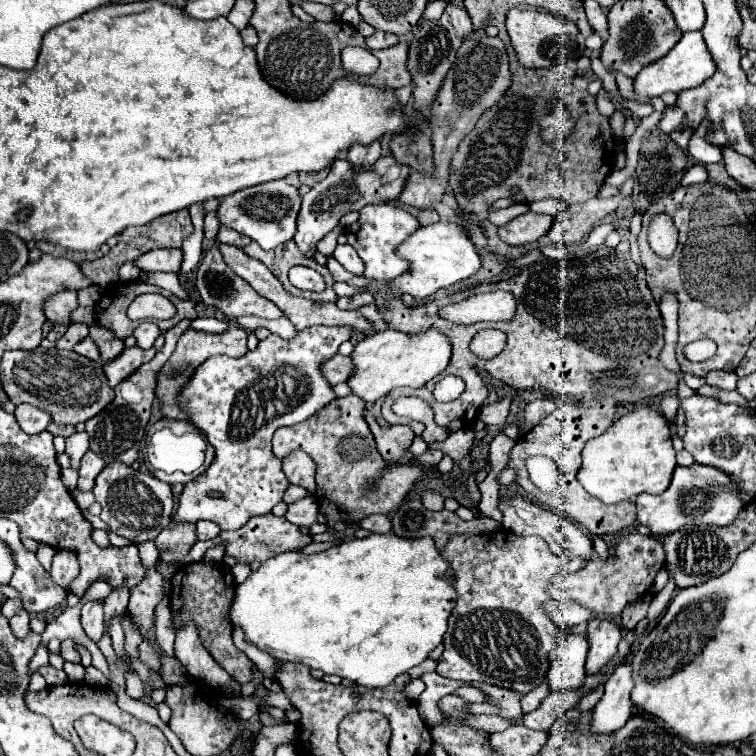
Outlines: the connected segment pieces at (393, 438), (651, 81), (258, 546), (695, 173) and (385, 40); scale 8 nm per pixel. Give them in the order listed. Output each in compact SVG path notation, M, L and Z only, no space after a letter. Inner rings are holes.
M372 413L366 415L370 429L374 433L374 439L378 443L378 449L382 453L382 457L386 459L386 463L396 463L410 447L412 439L414 439L414 431L406 425L394 425L394 427L380 427L376 423L376 419L372 417Z
M700 31L682 33L682 39L668 51L666 57L662 57L660 61L644 67L644 71L640 71L640 75L634 79L634 101L636 103L650 103L652 97L658 97L666 91L680 93L684 89L698 87L710 75L714 75L714 71L716 71L716 67L714 67L710 51L706 49L702 33Z
M272 513L268 515L262 515L262 517L254 517L250 519L244 527L236 529L236 531L220 531L218 537L210 539L208 541L197 541L190 553L182 559L182 565L187 565L188 563L194 563L200 561L204 557L204 553L210 547L213 547L220 543L226 543L226 553L236 557L238 561L246 561L246 563L252 563L252 561L266 561L278 553L284 553L284 551L294 551L294 549L302 549L308 545L308 535L302 535L298 531L296 525L288 523L288 519L284 517L276 517Z
M692 165L688 169L688 173L682 177L682 185L694 185L694 183L704 183L708 179L708 173L704 169L704 165Z
M376 31L374 35L370 35L370 37L366 39L366 45L368 45L368 49L376 51L376 49L388 49L388 47L392 47L392 45L398 43L398 41L400 41L400 39L398 39L396 35L392 35L392 33Z

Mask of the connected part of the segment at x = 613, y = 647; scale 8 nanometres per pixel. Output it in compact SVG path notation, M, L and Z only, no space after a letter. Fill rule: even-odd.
M590 619L588 621L588 659L586 659L586 671L594 673L604 663L616 655L618 643L622 641L620 627L614 621L608 619Z

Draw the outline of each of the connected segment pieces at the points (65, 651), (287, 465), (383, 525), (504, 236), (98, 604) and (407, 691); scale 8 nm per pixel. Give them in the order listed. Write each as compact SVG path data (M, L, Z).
M62 641L62 649L60 649L60 655L62 655L66 661L72 661L72 663L80 663L80 653L76 651L76 643L74 643L74 641Z
M294 451L288 457L284 457L284 473L288 475L288 481L308 489L310 493L316 491L314 471L316 471L316 465L304 451Z
M368 515L360 521L360 529L368 529L372 533L390 533L390 519L386 515Z
M524 213L524 215L518 215L516 219L512 219L510 223L502 225L500 231L498 231L498 235L508 245L532 243L532 241L538 241L550 229L552 221L554 219L550 215Z
M90 601L82 605L82 627L86 635L92 641L100 641L104 633L104 611L102 611L102 601Z
M412 679L412 681L404 687L404 697L416 701L416 699L420 697L420 693L424 691L424 687L426 687L426 685L424 685L420 679Z

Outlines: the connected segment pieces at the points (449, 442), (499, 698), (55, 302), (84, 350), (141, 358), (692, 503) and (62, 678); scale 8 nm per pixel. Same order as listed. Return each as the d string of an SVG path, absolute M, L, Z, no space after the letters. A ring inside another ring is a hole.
M460 429L460 431L454 431L444 443L432 443L430 447L450 453L450 457L454 461L462 461L468 457L468 451L472 447L472 439L474 439L472 429Z
M478 683L476 687L482 689L494 701L494 705L498 705L502 709L502 717L514 721L514 719L518 719L522 715L522 709L520 709L520 693L518 691L508 691L504 687L500 689L500 687L482 685L482 683Z
M62 291L58 295L54 295L50 301L46 301L44 305L44 313L48 317L50 323L62 323L62 325L70 325L72 319L72 311L78 307L78 299L76 299L76 291Z
M90 337L82 339L82 343L80 343L80 345L76 345L76 347L74 347L74 351L76 351L76 353L80 353L80 355L84 355L84 357L88 357L88 359L100 359L98 347L96 347L96 343L94 343Z
M126 347L112 363L104 363L104 373L108 377L110 385L118 385L124 381L132 371L136 371L150 355L154 355L154 349L140 351L140 347Z
M694 463L688 467L678 465L670 487L662 495L638 495L636 507L638 523L646 525L650 529L650 535L660 539L664 535L670 535L672 531L680 531L684 525L690 523L724 527L732 523L742 511L742 499L740 489L736 487L736 483L732 483L730 475L724 475L724 471L716 471L716 467L704 467L700 463Z
M48 666L47 668L46 670L45 668L41 668L41 675L46 677L46 683L48 687L56 687L69 682L64 671L54 669L52 666ZM50 668L52 670L52 673L49 673Z

